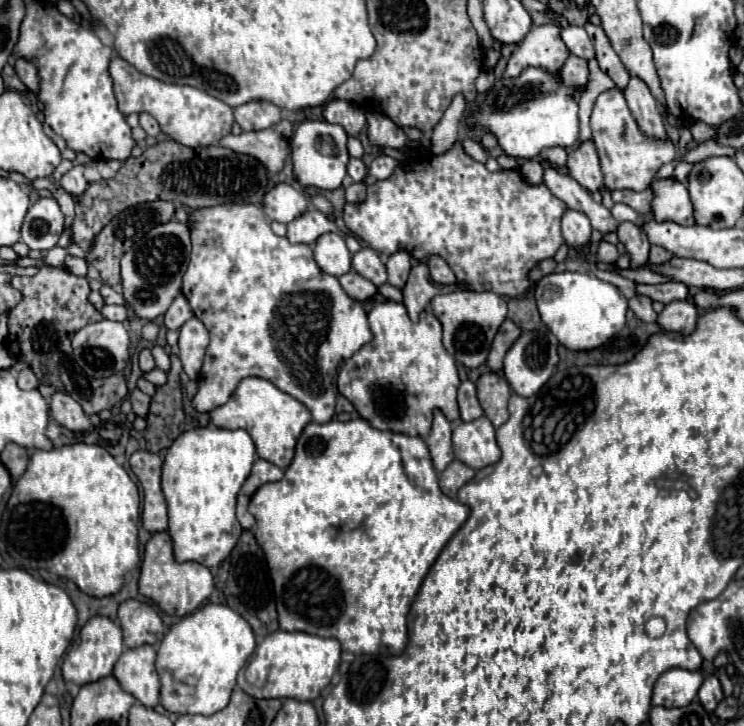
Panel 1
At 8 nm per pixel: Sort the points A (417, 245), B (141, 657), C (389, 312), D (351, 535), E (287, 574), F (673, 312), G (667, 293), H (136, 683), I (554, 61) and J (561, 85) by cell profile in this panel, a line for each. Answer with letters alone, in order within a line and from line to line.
A
B H
C
D E
F
G
I
J

